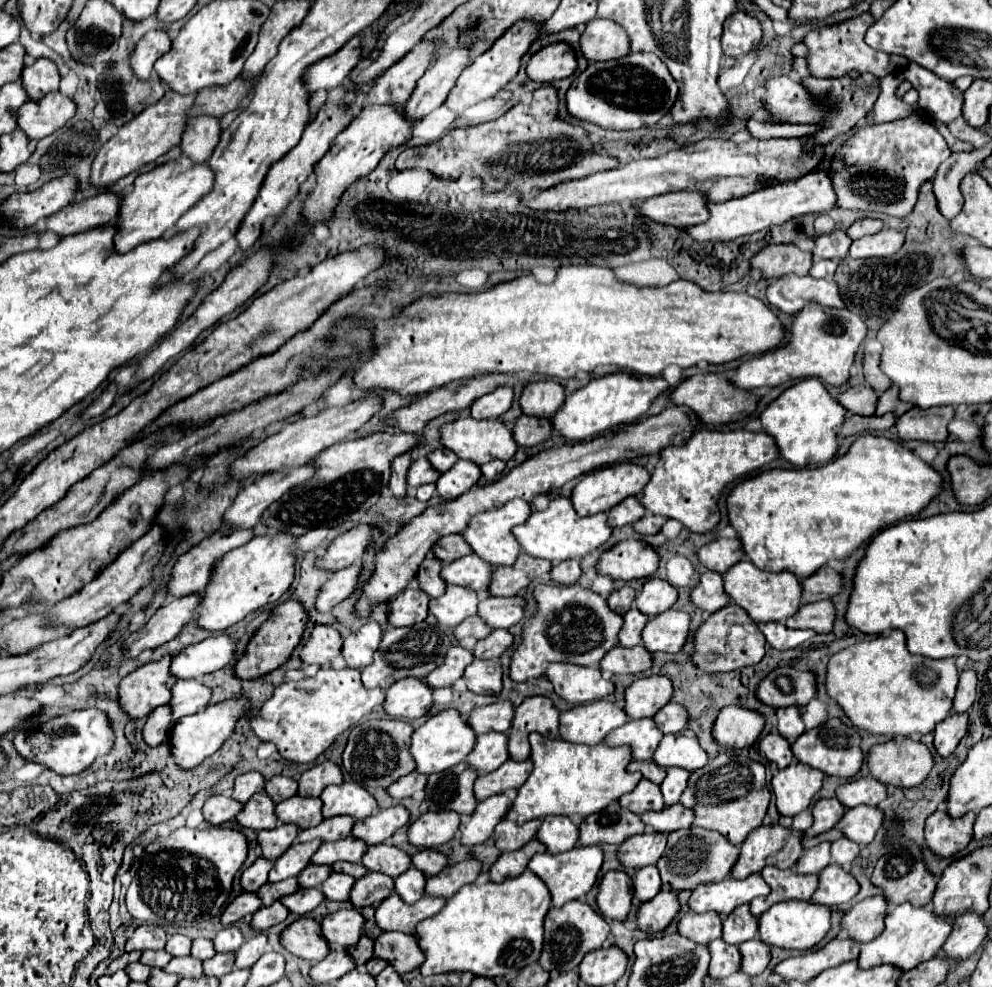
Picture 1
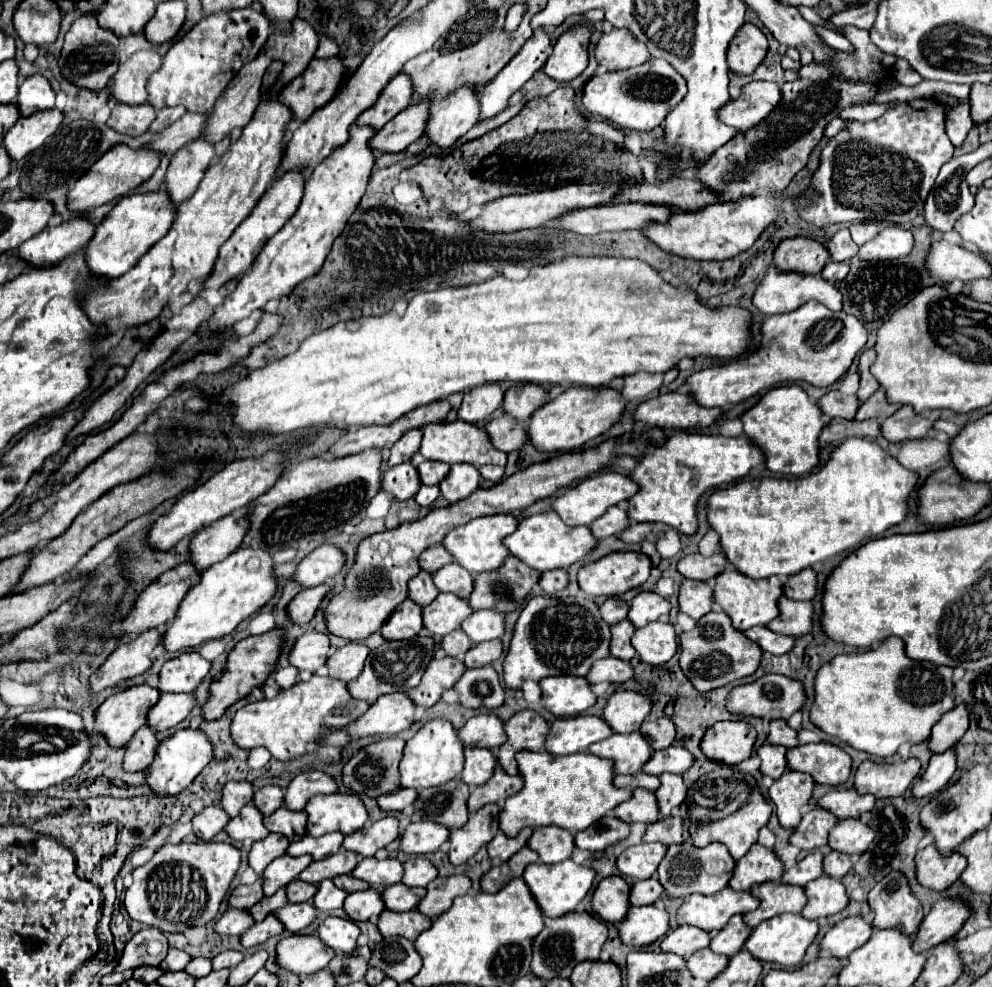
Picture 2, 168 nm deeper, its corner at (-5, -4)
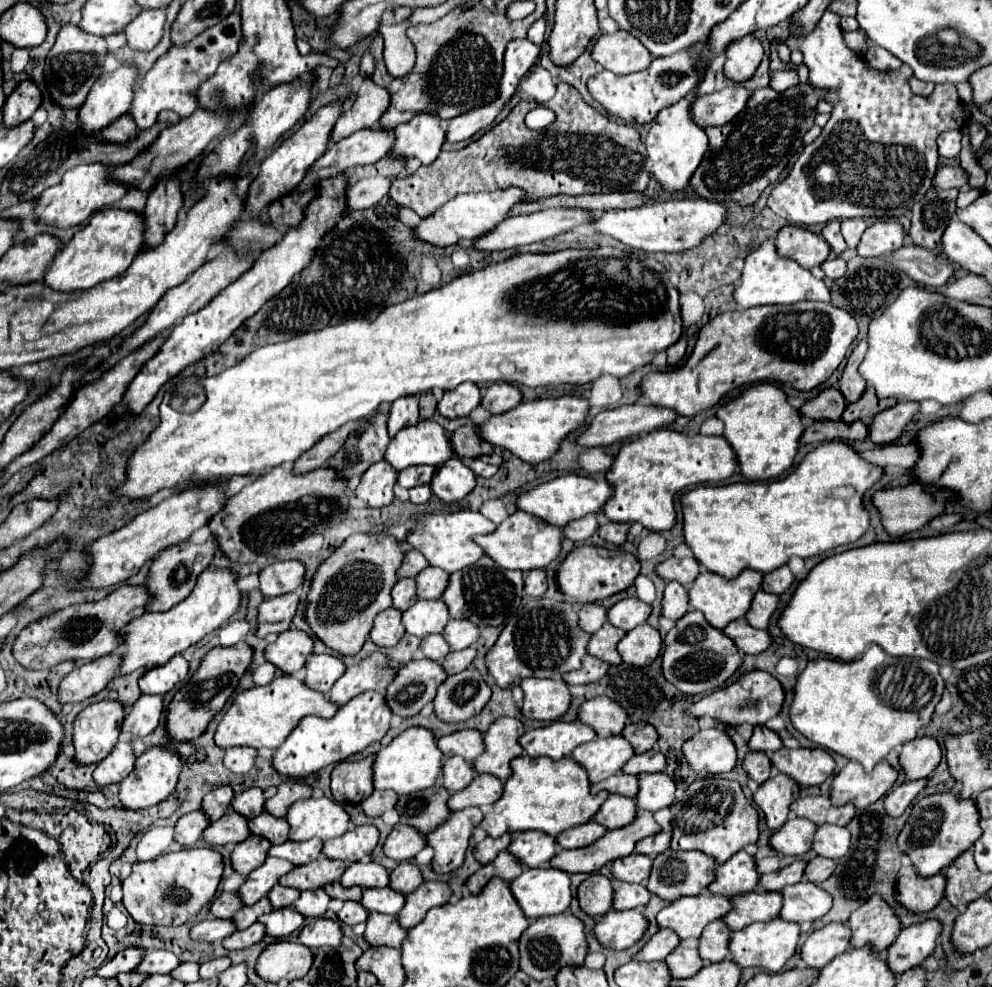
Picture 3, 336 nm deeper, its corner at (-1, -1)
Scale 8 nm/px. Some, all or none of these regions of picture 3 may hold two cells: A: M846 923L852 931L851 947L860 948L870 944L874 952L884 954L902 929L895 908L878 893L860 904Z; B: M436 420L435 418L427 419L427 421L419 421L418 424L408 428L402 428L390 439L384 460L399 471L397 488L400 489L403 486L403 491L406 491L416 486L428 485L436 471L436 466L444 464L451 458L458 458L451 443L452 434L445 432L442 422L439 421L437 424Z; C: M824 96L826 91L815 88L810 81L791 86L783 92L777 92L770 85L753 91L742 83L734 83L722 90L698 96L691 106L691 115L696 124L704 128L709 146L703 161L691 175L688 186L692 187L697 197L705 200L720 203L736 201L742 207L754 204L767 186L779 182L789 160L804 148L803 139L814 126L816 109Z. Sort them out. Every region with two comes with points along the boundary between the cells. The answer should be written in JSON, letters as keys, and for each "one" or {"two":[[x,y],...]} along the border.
{"A":"one","B":{"two":[[435,467],[429,464],[418,464],[409,465],[399,471]]},"C":{"two":[[753,91],[746,101],[744,108],[737,115],[726,123],[704,128]]}}

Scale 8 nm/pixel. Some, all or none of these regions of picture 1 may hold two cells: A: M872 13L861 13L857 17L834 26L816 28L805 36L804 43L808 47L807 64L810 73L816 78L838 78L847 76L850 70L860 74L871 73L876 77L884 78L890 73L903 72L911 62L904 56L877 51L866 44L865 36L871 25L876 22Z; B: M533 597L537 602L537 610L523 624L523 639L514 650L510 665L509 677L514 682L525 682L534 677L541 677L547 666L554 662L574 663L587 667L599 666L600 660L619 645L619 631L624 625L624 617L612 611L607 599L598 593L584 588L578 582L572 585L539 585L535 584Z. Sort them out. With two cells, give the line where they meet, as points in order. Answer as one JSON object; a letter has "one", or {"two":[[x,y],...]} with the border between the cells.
{"A":"one","B":"one"}

